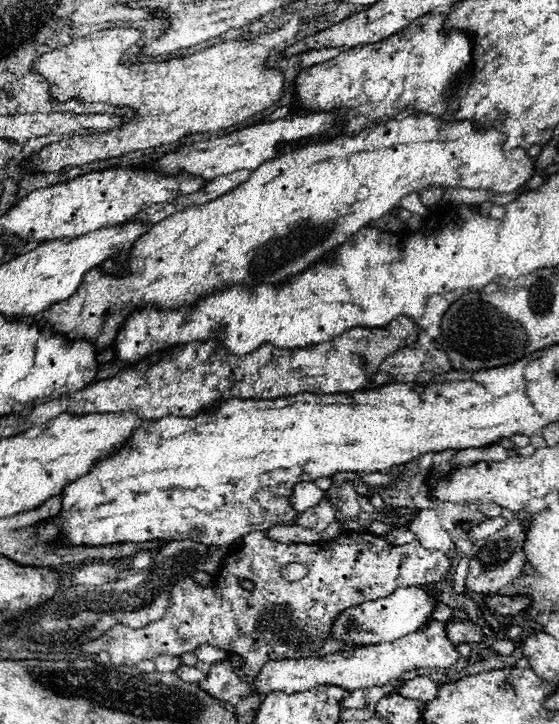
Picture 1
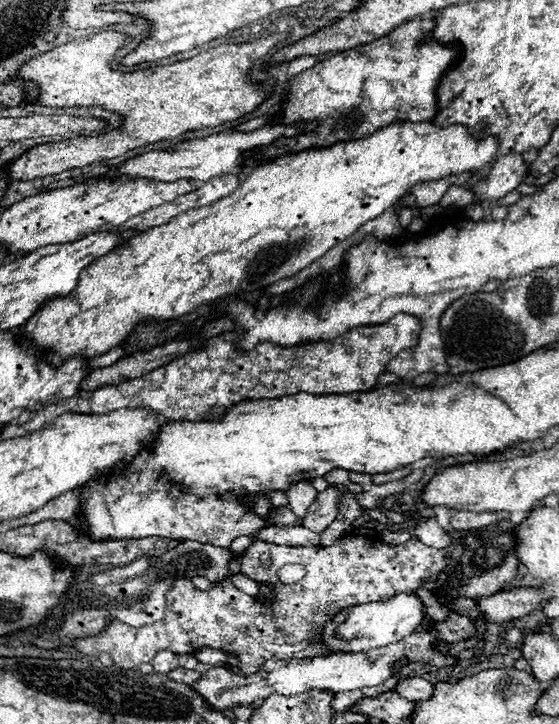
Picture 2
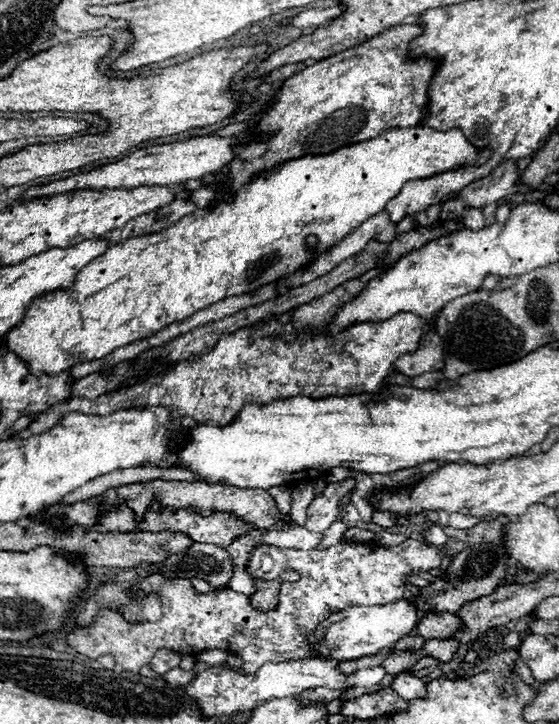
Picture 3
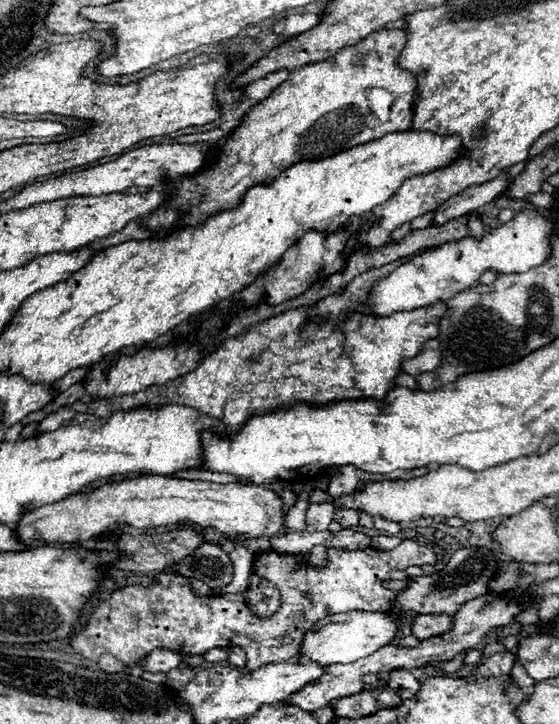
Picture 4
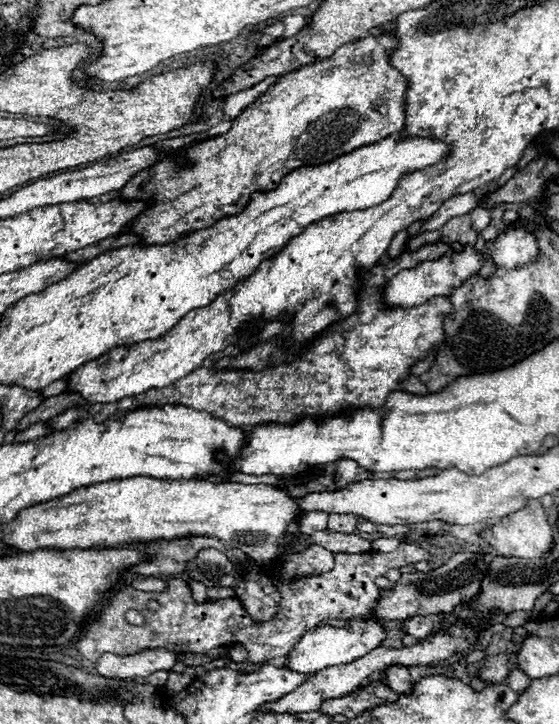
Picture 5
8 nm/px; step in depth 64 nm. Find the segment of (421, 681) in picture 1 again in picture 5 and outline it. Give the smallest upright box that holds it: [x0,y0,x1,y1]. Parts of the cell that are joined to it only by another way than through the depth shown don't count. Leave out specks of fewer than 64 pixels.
[386,666,414,694]

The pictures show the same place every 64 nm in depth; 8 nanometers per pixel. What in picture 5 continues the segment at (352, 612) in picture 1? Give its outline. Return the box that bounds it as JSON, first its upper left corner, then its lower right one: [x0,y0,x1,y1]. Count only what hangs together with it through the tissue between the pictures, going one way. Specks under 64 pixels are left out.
[288,616,386,672]

